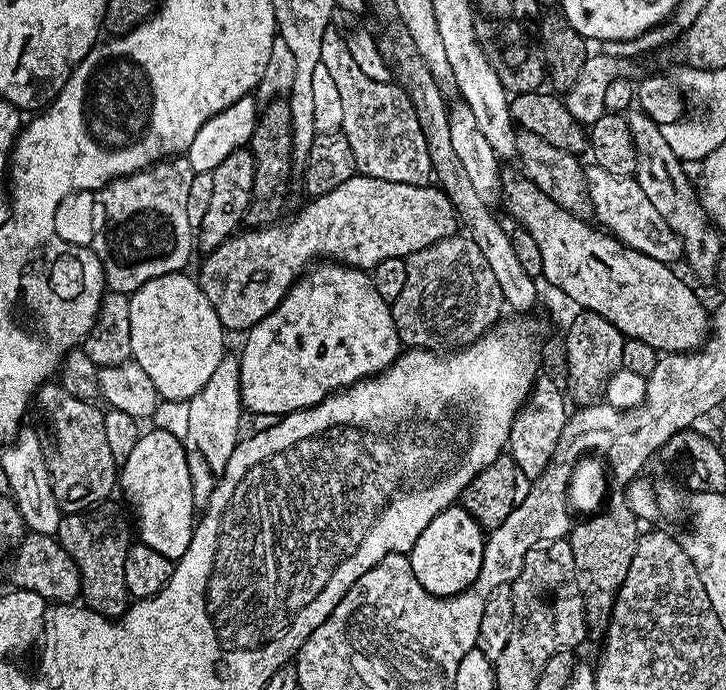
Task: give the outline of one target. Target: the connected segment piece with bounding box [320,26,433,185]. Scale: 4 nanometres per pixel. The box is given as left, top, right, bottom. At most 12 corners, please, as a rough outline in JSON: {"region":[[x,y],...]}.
{"region":[[343,31],[320,64],[342,97],[357,171],[429,185],[430,156],[407,92],[358,70]]}

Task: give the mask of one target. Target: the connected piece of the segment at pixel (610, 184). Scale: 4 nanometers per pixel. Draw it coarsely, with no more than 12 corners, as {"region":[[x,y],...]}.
{"region":[[592,166],[595,219],[624,247],[669,266],[680,235],[635,178]]}

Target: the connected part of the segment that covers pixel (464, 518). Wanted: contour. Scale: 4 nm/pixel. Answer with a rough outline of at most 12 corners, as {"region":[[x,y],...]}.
{"region":[[462,506],[414,542],[422,586],[457,596],[476,583],[486,536]]}

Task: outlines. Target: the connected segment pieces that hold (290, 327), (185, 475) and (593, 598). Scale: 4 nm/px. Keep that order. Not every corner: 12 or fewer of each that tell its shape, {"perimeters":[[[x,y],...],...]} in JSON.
{"perimeters":[[[320,262],[247,329],[261,414],[313,408],[402,351],[367,271]],[[141,433],[118,484],[173,562],[196,521],[181,439]],[[620,496],[567,541],[588,627],[608,627],[634,562],[636,516]]]}

